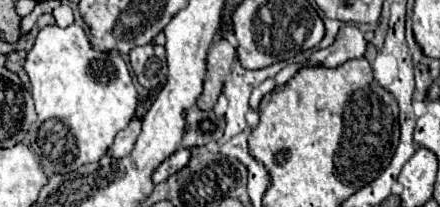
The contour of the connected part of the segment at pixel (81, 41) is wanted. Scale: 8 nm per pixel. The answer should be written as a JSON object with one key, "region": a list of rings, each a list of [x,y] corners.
{"region":[[[57,24],[45,26],[37,34],[33,48],[27,52],[23,68],[31,80],[31,96],[37,110],[37,122],[33,124],[33,134],[29,136],[31,148],[37,156],[41,152],[39,158],[45,170],[67,174],[85,164],[99,162],[105,156],[107,148],[113,144],[115,134],[123,130],[135,116],[137,90],[133,86],[127,64],[117,52],[95,50],[85,30],[77,24],[71,24],[67,28],[59,28]]]}

